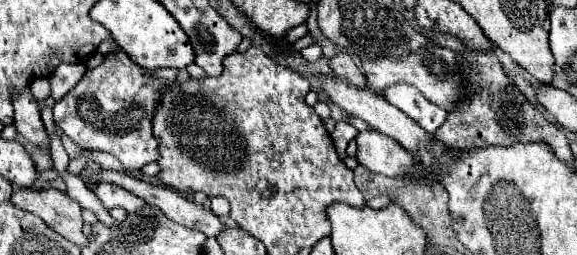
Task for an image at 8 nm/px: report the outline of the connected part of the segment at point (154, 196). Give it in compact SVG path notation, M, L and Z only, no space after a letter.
M99 169L99 171L93 171L93 173L89 175L89 181L93 181L93 183L95 183L95 181L115 183L115 185L119 185L119 187L123 187L123 189L131 191L133 195L137 195L137 197L141 197L141 199L145 199L147 203L153 203L153 205L161 207L161 211L163 211L169 219L177 221L179 225L185 225L185 227L195 227L195 229L203 231L207 237L215 237L215 239L217 239L219 231L223 231L223 227L225 227L225 225L221 223L221 219L219 219L219 217L215 217L211 211L207 211L203 205L197 205L195 201L191 201L191 199L183 197L179 191L175 191L175 189L171 189L171 187L165 187L165 185L151 185L151 183L147 183L147 181L135 179L135 177L127 175L127 173L113 171L113 169Z

